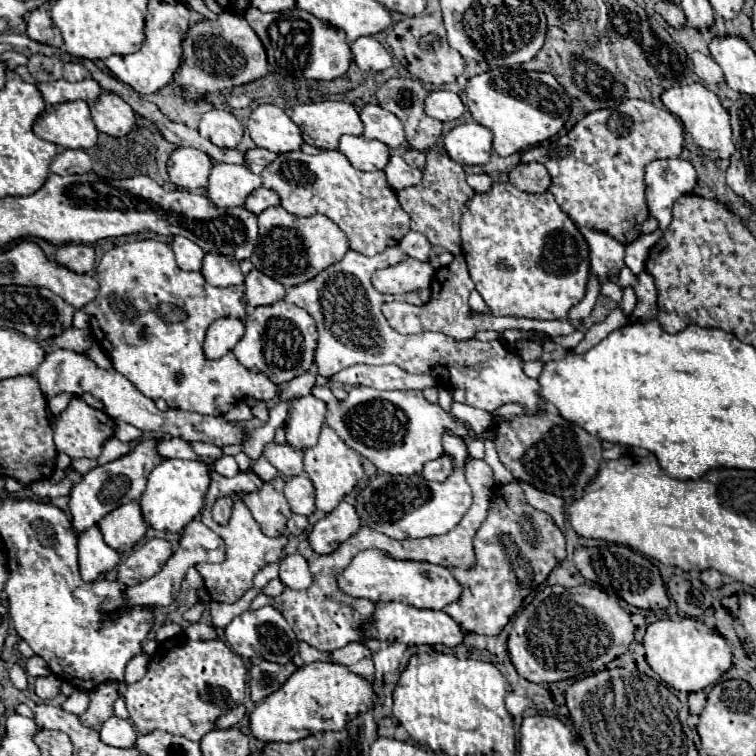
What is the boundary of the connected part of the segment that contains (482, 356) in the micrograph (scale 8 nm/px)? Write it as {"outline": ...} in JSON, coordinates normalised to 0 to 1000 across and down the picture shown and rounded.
{"outline":[[[516,325],[508,333],[503,333],[500,339],[495,339],[495,341],[476,339],[474,333],[460,331],[450,347],[429,354],[413,370],[392,376],[392,378],[384,378],[378,384],[376,397],[381,402],[392,402],[392,405],[402,407],[418,426],[421,460],[418,460],[415,479],[421,484],[421,495],[426,500],[439,500],[444,492],[450,492],[450,489],[455,489],[460,484],[468,484],[468,481],[495,481],[495,484],[524,481],[532,489],[537,489],[540,495],[569,495],[569,497],[577,497],[587,513],[595,513],[595,516],[611,513],[616,519],[616,534],[624,537],[624,540],[653,545],[664,534],[680,532],[680,534],[690,534],[693,537],[693,548],[714,548],[717,545],[714,542],[714,508],[712,508],[712,503],[704,503],[704,500],[698,500],[693,495],[693,489],[690,489],[693,476],[664,447],[648,450],[648,452],[635,452],[635,450],[627,450],[627,447],[622,447],[622,450],[601,450],[601,447],[595,447],[590,442],[577,442],[577,439],[556,439],[556,442],[545,442],[545,444],[532,444],[532,442],[526,442],[524,437],[516,434],[516,429],[511,426],[508,415],[503,413],[505,399],[532,397],[532,399],[542,399],[542,402],[558,402],[558,397],[556,397],[553,386],[540,386],[540,389],[529,389],[529,392],[503,389],[492,378],[489,365],[500,354],[529,349],[534,341],[537,341],[537,336],[526,325]]]}

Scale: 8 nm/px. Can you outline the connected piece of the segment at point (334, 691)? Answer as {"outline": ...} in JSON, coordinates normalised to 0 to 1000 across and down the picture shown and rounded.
{"outline":[[[415,876],[394,884],[368,915],[354,921],[347,931],[339,931],[331,942],[328,966],[331,974],[344,981],[392,981],[418,968],[455,966],[460,952],[492,937],[492,921],[492,905],[466,892],[458,881]]]}

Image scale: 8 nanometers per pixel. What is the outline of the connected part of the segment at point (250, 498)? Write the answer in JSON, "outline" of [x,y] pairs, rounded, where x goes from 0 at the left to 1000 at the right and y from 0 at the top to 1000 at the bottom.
{"outline":[[[370,630],[360,632],[357,638],[349,638],[344,648],[317,653],[320,664],[333,677],[336,688],[341,690],[344,701],[352,709],[378,709],[378,688],[386,683],[381,664],[376,659],[376,635]]]}

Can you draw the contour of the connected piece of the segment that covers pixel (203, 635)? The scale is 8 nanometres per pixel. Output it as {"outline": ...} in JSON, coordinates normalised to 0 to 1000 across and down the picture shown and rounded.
{"outline":[[[267,823],[251,825],[243,832],[243,839],[253,847],[278,847],[288,843],[282,828]]]}

